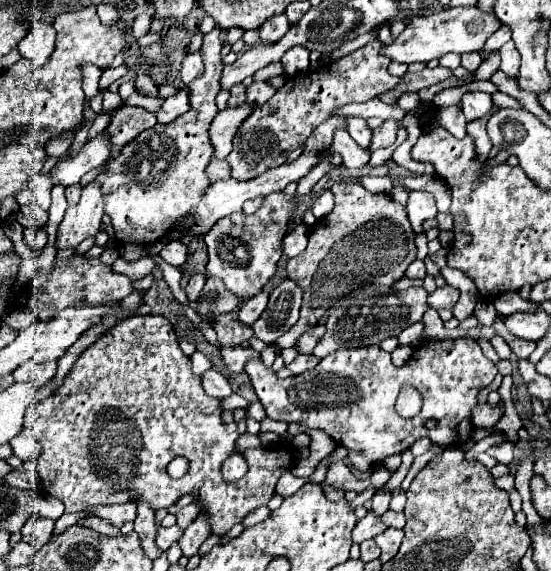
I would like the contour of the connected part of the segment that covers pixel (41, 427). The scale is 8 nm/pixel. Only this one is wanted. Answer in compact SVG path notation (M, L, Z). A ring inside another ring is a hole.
M134 315L108 329L98 341L82 351L54 395L30 405L24 427L36 433L36 441L42 447L36 465L46 493L60 499L68 513L82 511L90 505L128 503L136 497L146 499L156 511L174 505L184 493L192 493L208 511L212 533L220 537L252 509L266 505L274 495L282 471L290 471L296 461L294 449L292 453L284 447L246 449L242 455L248 473L232 483L222 479L222 463L236 451L236 423L232 421L226 425L222 421L222 401L204 393L200 377L192 373L190 357L178 347L178 337L170 321L160 315ZM174 457L188 459L188 473L182 479L170 479L166 473L166 467Z

